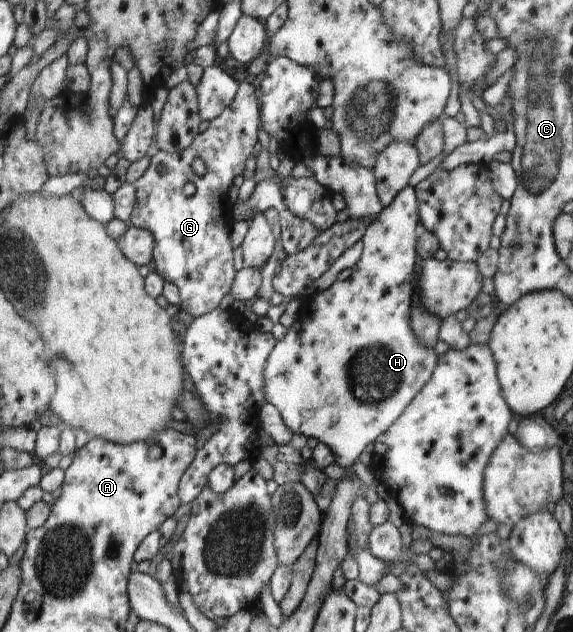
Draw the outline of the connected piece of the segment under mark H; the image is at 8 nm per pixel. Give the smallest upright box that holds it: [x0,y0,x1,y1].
[263,185,438,468]

